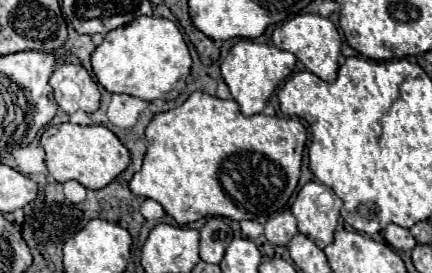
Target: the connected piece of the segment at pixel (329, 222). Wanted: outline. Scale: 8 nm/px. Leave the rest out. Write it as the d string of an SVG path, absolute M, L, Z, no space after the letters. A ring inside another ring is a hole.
M308 181L296 195L296 201L292 205L292 213L298 219L298 231L312 239L320 249L332 243L334 229L340 217L342 199L326 185ZM328 191L328 209L322 209L318 205L318 197Z

